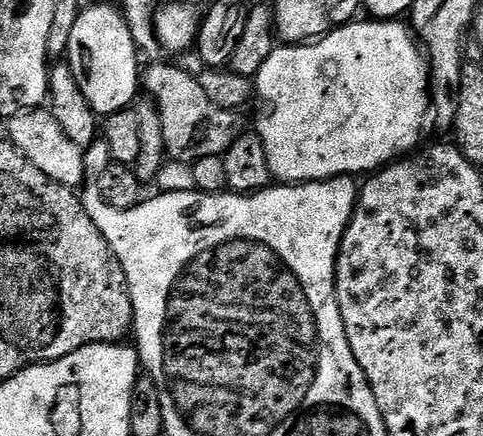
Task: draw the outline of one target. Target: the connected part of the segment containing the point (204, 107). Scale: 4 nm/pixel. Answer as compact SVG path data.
M149 65L143 69L143 89L157 105L161 116L163 143L168 160L182 161L188 165L199 159L219 157L225 154L243 132L240 112L215 107L207 99L200 80L192 77L177 65Z

